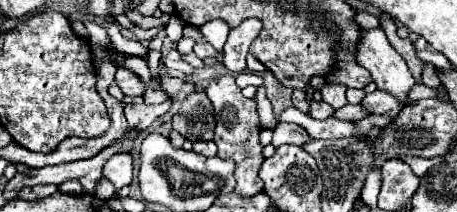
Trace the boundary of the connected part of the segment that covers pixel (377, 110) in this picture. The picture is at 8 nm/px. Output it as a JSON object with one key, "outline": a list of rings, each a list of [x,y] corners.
{"outline":[[[374,91],[372,95],[366,95],[362,105],[372,111],[374,115],[398,115],[398,111],[402,111],[402,103],[398,103],[398,99],[394,99],[394,95],[386,95],[386,91]]]}

